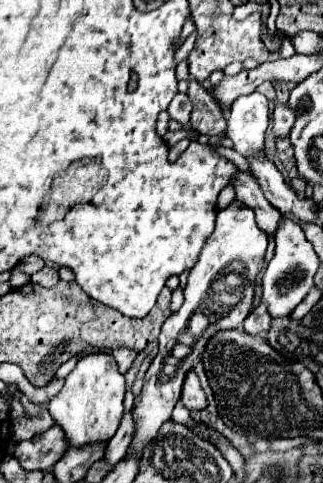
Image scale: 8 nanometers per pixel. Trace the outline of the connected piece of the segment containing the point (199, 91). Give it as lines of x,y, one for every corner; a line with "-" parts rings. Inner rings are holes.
192,81
188,87
188,97
194,105
190,127
200,135
220,135
226,131
226,117
220,111
220,105
214,101
208,89
202,83

